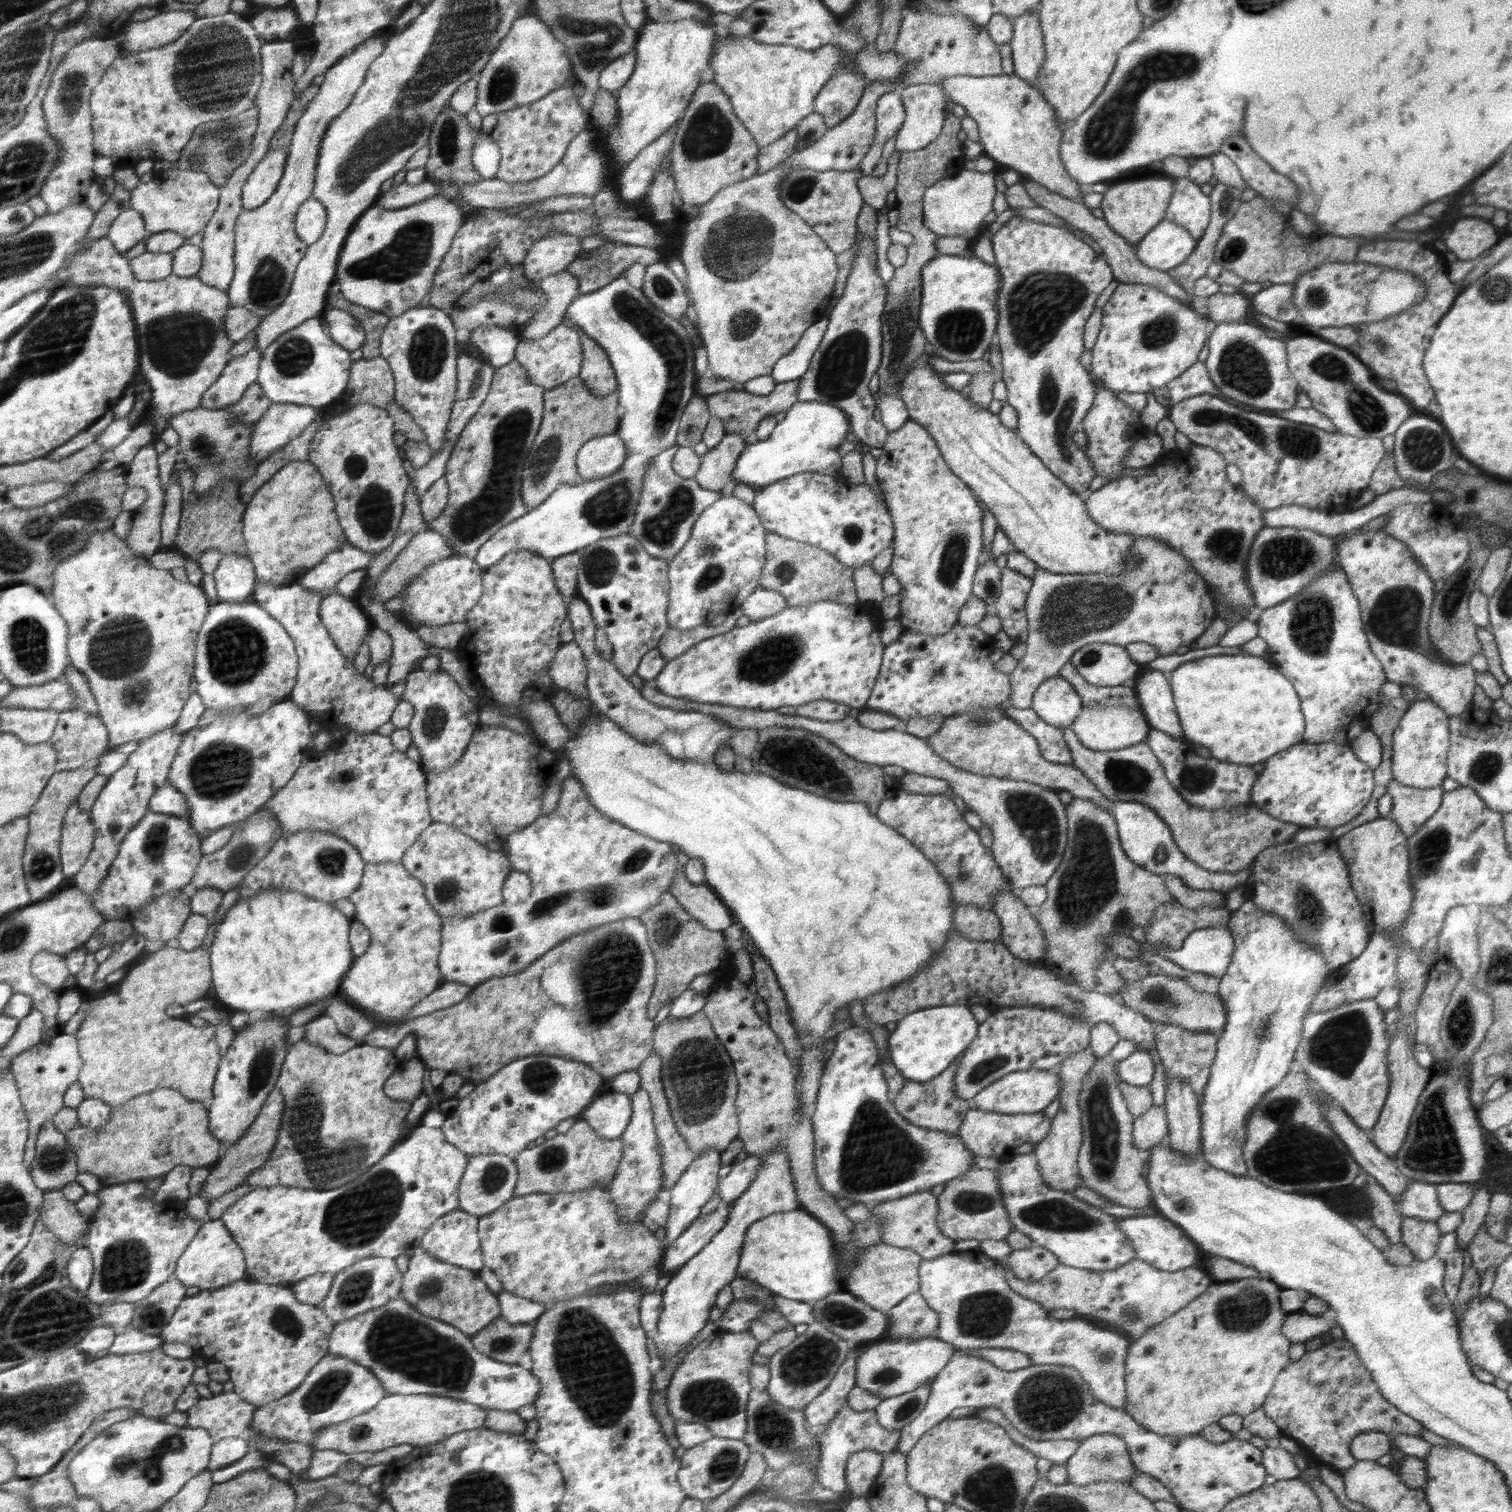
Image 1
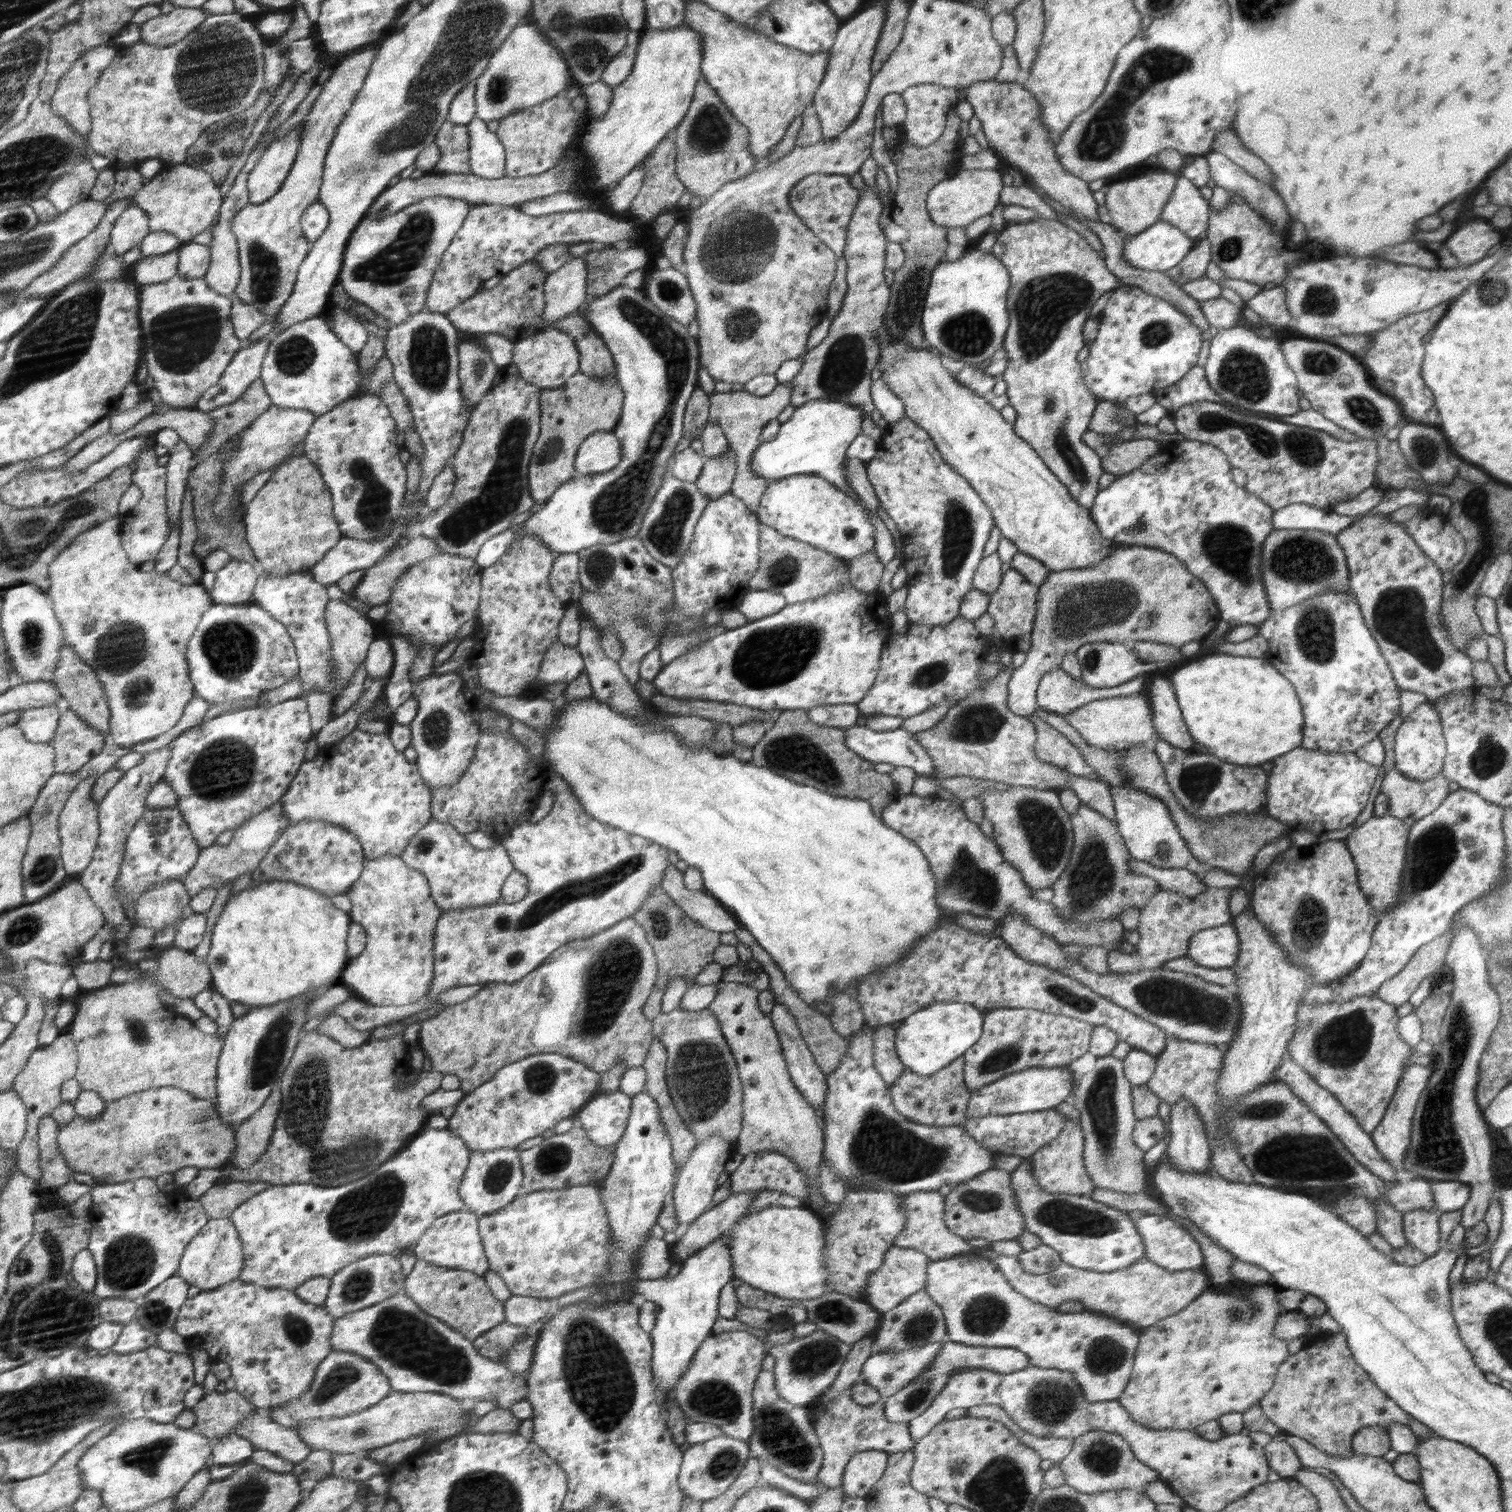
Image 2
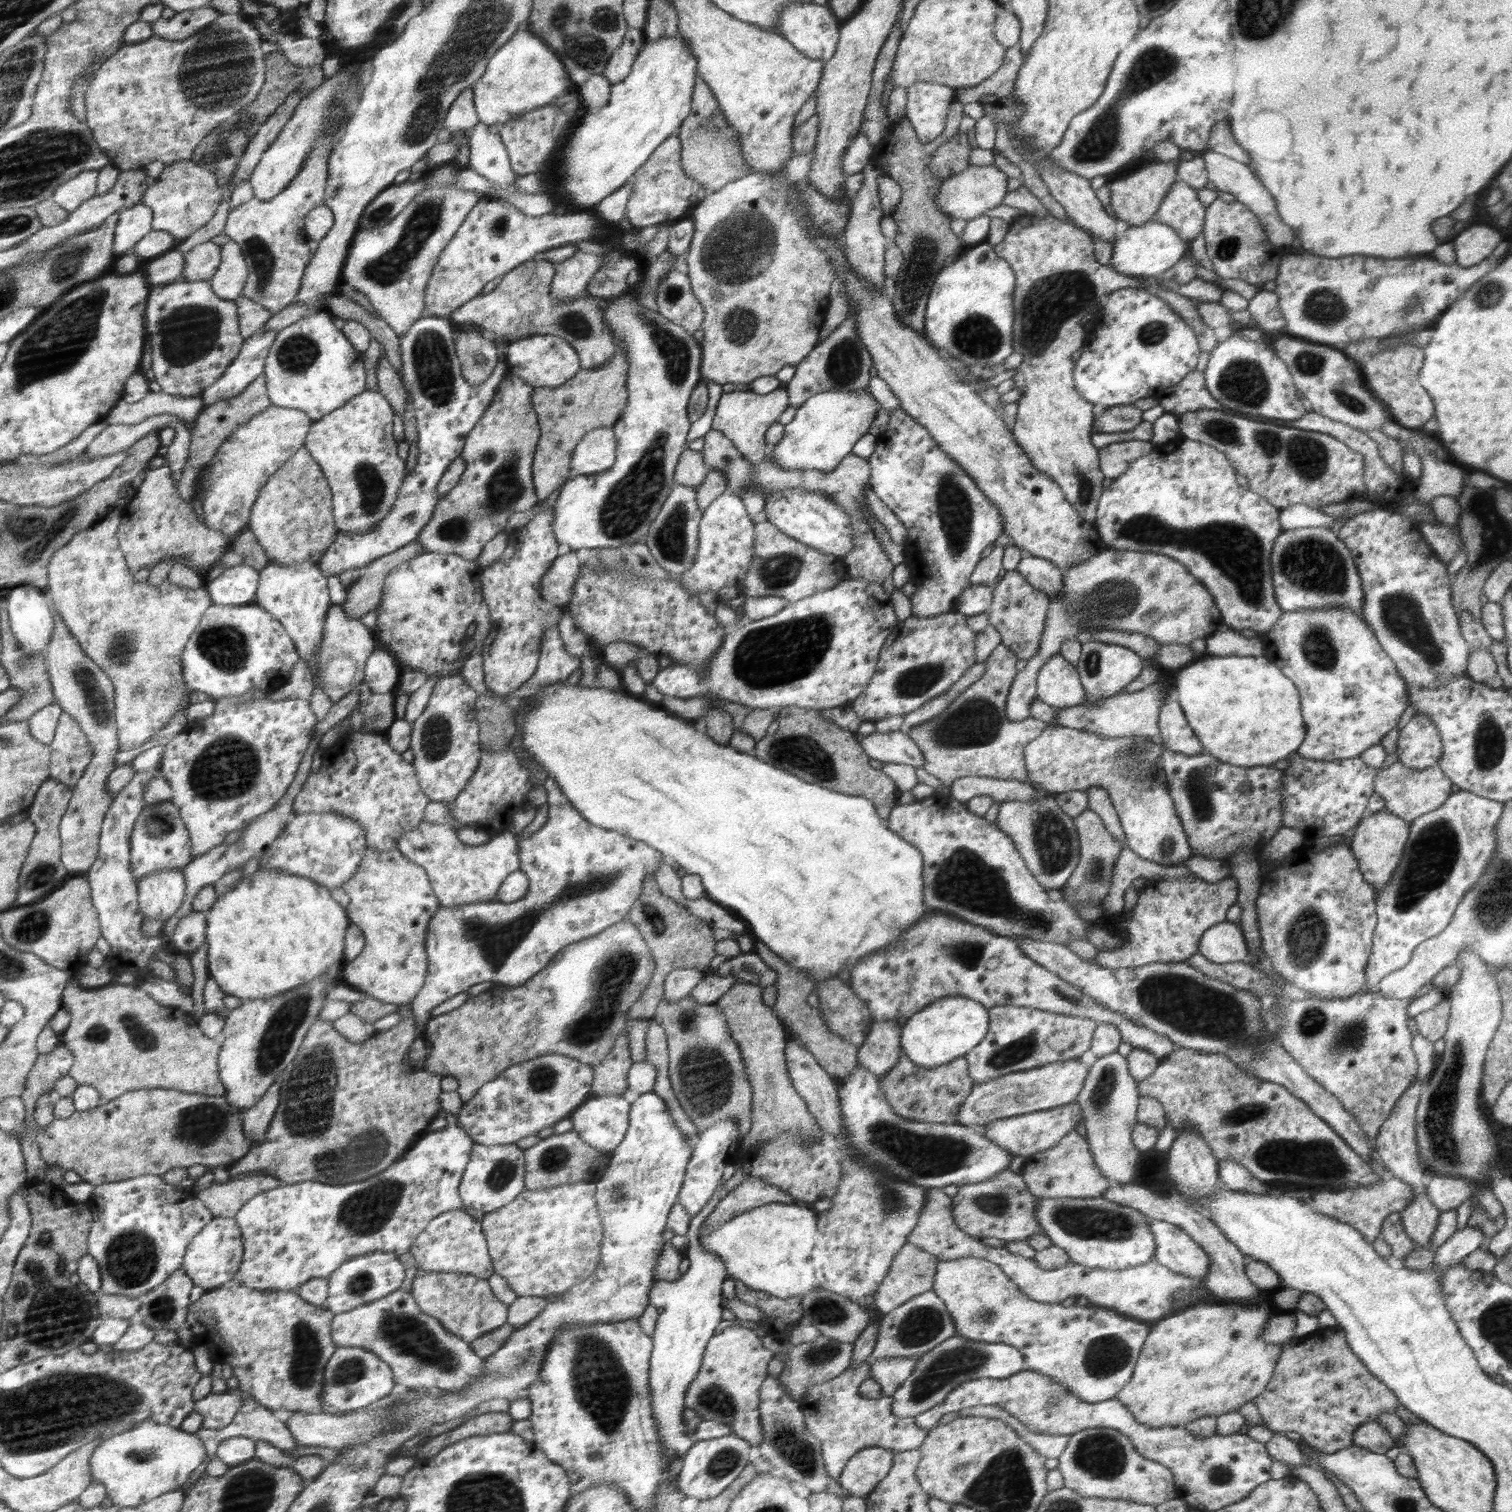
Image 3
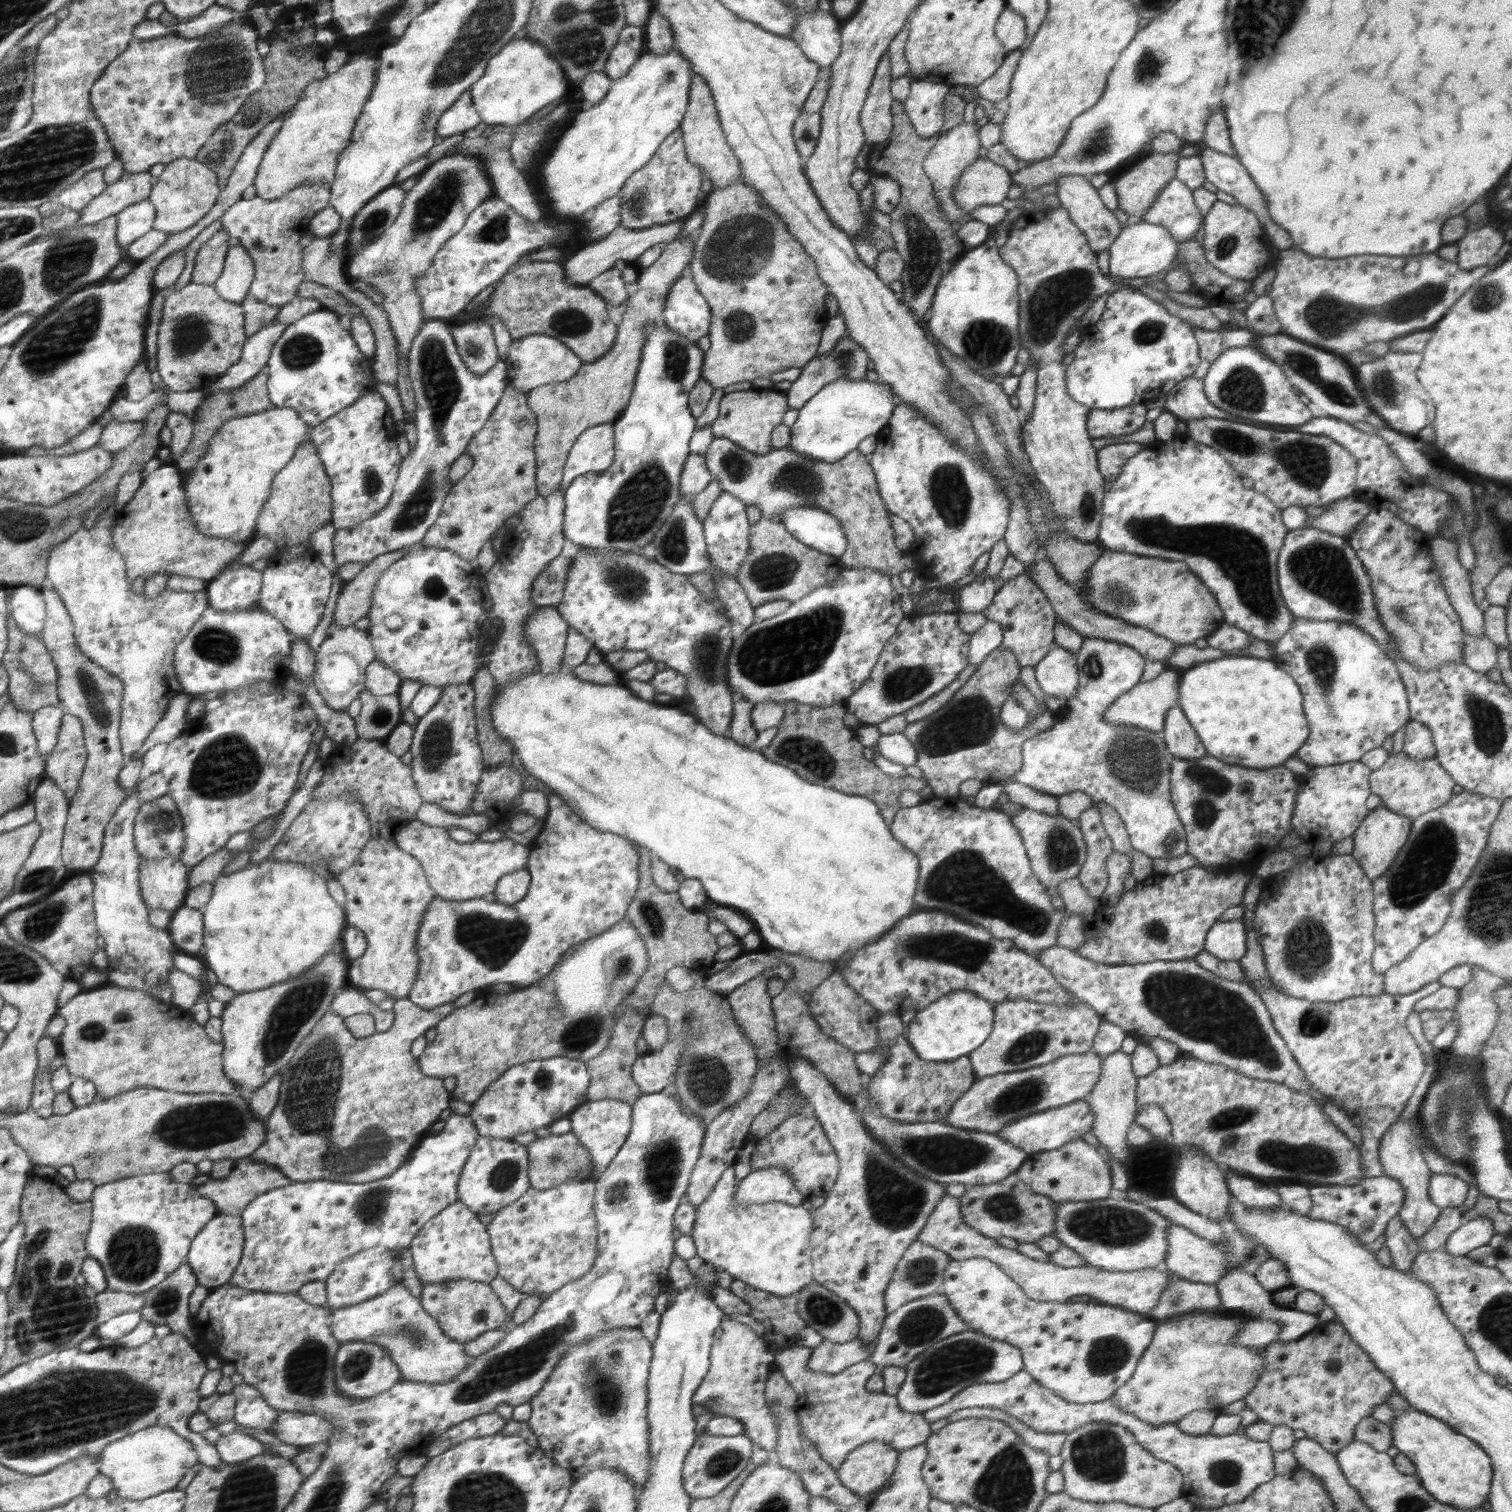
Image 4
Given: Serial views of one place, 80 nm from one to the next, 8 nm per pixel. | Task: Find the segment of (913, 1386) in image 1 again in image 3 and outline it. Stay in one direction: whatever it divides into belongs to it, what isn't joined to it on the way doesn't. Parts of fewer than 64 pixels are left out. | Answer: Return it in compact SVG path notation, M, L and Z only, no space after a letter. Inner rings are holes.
M896 1358L892 1360L873 1360L870 1378L881 1386L883 1396L892 1397L897 1388L913 1374L919 1358Z

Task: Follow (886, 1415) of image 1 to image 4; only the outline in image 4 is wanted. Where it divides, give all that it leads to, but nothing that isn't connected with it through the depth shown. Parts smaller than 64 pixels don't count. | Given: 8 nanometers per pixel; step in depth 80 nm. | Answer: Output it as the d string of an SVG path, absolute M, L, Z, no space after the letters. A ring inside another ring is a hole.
M966 1330L934 1344L906 1366L908 1375L897 1392L901 1410L924 1412L940 1407L971 1384L1008 1380L1024 1368L1020 1350L975 1330Z

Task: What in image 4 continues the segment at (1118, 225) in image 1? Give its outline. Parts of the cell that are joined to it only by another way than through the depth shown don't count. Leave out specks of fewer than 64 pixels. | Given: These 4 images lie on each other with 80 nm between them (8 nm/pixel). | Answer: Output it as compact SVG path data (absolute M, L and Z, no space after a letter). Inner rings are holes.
M1179 151L1162 154L1161 152L1151 153L1147 158L1140 160L1134 165L1119 174L1113 182L1116 194L1118 196L1118 207L1128 214L1131 221L1137 221L1140 216L1145 216L1148 209L1154 204L1160 191L1171 181L1175 179L1175 170L1177 169Z

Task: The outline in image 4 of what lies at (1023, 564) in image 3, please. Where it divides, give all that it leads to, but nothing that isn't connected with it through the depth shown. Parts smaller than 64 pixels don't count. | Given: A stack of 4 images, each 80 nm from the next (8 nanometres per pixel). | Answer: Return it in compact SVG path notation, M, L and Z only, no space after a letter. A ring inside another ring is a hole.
M1046 558L1036 561L1035 565L1027 572L1027 575L1044 592L1054 612L1057 614L1057 618L1067 622L1068 626L1071 626L1083 637L1089 636L1090 638L1101 638L1102 640L1127 644L1137 650L1147 661L1164 661L1175 651L1176 647L1182 645L1172 642L1163 636L1158 636L1148 630L1148 628L1128 624L1121 618L1114 618L1105 614L1105 612L1095 610L1095 608L1091 607L1091 604L1087 604L1079 597L1079 592L1076 588L1070 586L1062 577L1059 578L1053 564Z

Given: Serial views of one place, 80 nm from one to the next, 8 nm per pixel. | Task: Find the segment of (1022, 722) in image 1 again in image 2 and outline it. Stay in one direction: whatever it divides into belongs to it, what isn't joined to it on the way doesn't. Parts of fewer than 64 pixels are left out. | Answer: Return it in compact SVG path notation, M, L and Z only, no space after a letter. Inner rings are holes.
M1036 714L1025 716L1036 727L1036 743L1034 743L1034 756L1040 762L1046 762L1054 768L1064 770L1068 776L1078 776L1089 781L1099 780L1098 773L1084 763L1080 751L1074 747L1068 737L1058 732Z

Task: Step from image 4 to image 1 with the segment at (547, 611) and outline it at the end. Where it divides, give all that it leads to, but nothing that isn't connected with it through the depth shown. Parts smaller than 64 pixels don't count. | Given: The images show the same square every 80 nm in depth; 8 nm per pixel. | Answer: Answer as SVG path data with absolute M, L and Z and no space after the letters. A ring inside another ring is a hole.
M562 644L549 666L555 689L566 690L577 698L589 698L587 660L576 644Z

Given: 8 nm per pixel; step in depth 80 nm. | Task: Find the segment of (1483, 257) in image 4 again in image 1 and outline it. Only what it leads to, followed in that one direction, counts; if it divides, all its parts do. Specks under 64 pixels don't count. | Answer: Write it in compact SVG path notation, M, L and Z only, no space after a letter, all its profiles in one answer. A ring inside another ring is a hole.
M1464 217L1452 226L1452 230L1450 230L1441 249L1456 254L1460 261L1478 260L1484 251L1492 249L1499 241L1494 228L1495 226L1490 221L1482 217Z

